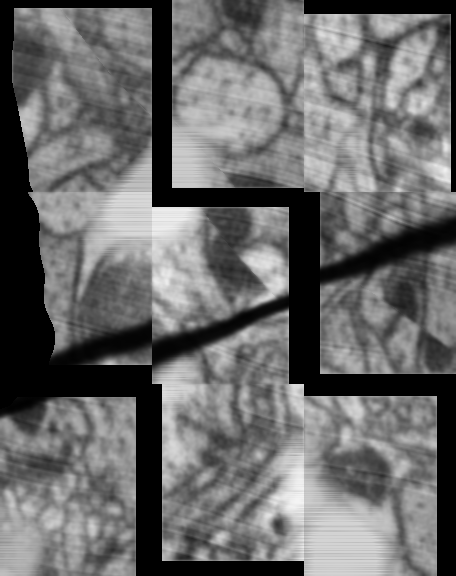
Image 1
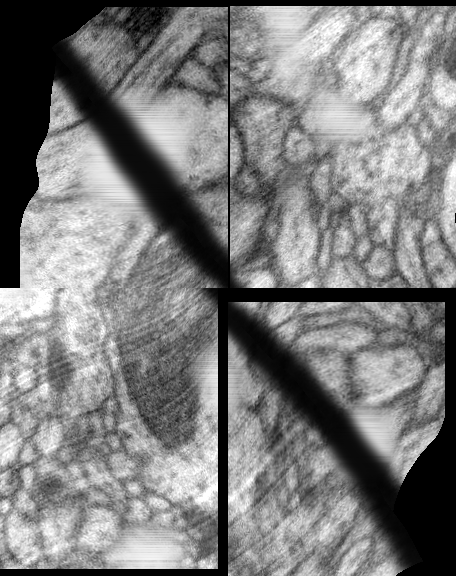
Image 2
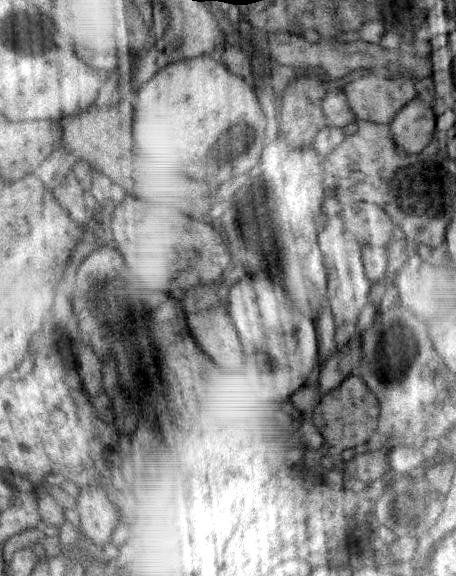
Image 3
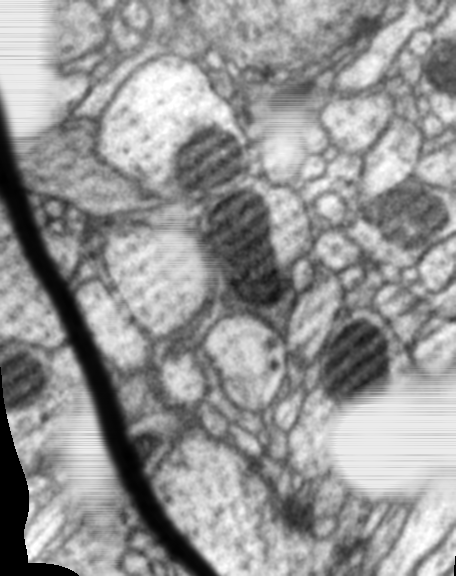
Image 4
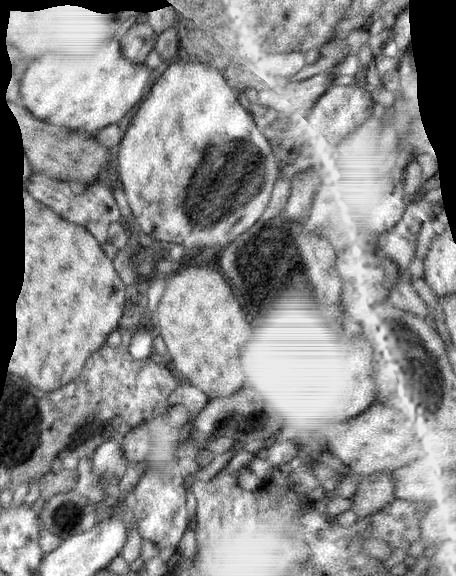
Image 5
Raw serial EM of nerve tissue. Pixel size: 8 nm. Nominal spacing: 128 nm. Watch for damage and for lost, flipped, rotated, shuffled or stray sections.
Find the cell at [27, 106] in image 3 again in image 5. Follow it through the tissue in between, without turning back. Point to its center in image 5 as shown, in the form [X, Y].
[88, 93]

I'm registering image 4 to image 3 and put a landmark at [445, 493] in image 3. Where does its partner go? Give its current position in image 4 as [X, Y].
[405, 512]

